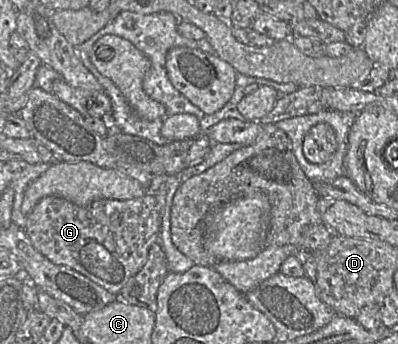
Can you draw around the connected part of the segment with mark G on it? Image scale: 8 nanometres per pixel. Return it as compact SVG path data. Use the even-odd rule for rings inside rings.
M51 195L42 198L26 217L25 231L33 247L51 262L69 267L118 295L128 280L143 268L151 246L159 243L162 219L154 196L145 195L132 200L100 199L88 206L77 206L62 197Z

